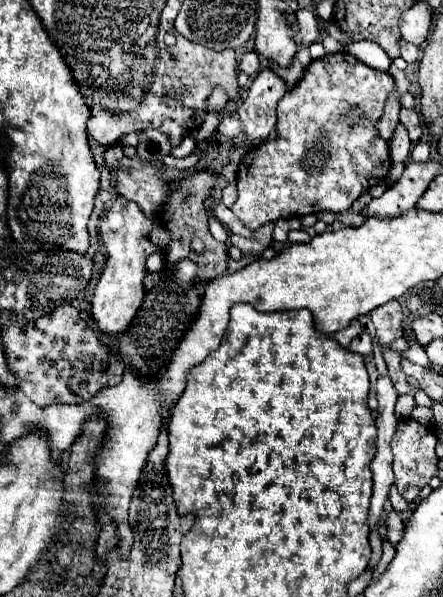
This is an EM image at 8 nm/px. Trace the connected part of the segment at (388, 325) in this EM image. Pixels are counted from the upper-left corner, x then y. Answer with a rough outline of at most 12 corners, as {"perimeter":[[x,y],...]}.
{"perimeter":[[398,300],[370,312],[378,344],[404,336]]}

